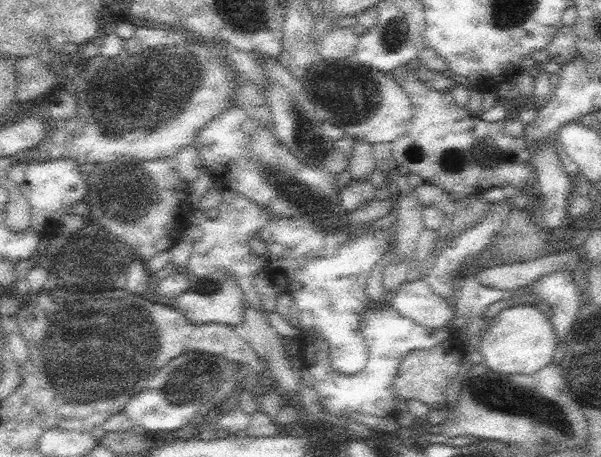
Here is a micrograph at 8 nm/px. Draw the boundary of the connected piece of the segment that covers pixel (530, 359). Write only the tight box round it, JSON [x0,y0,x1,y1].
[479,303,558,375]

